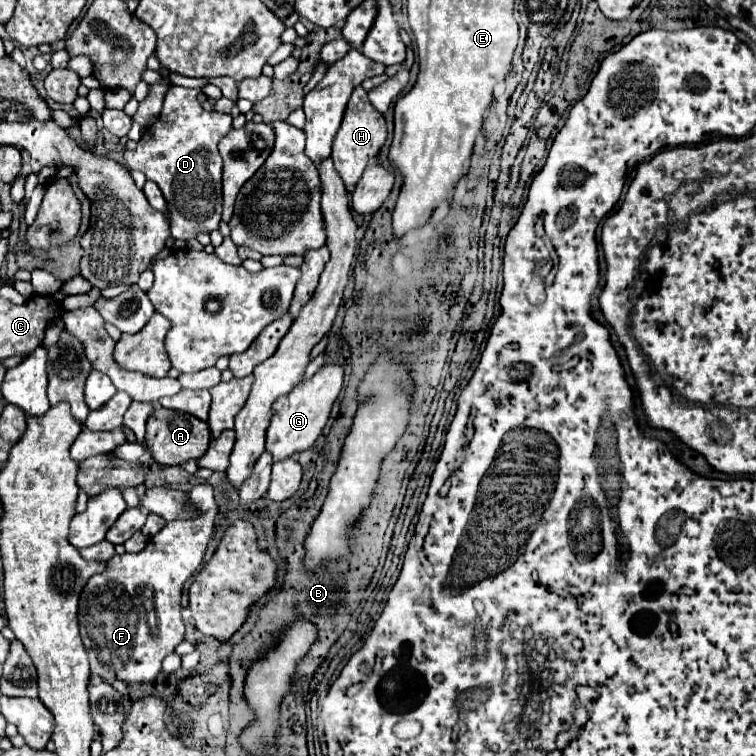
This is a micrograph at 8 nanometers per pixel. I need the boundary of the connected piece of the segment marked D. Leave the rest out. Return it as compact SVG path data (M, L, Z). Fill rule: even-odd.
M171 85L163 97L163 109L159 119L143 131L137 149L125 151L127 169L139 169L147 179L155 181L163 191L169 207L171 237L193 239L199 233L211 233L219 229L223 195L221 195L221 169L223 161L217 151L217 143L231 131L231 115L219 111L207 111L197 101L200 88Z

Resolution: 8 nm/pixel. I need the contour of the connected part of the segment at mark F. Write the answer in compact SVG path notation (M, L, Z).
M195 485L189 497L191 503L203 511L201 517L167 523L155 537L149 539L141 553L115 555L103 573L93 575L87 581L81 593L79 629L89 653L91 673L105 677L109 683L155 681L161 671L163 657L183 641L183 583L201 565L217 515L211 485Z

